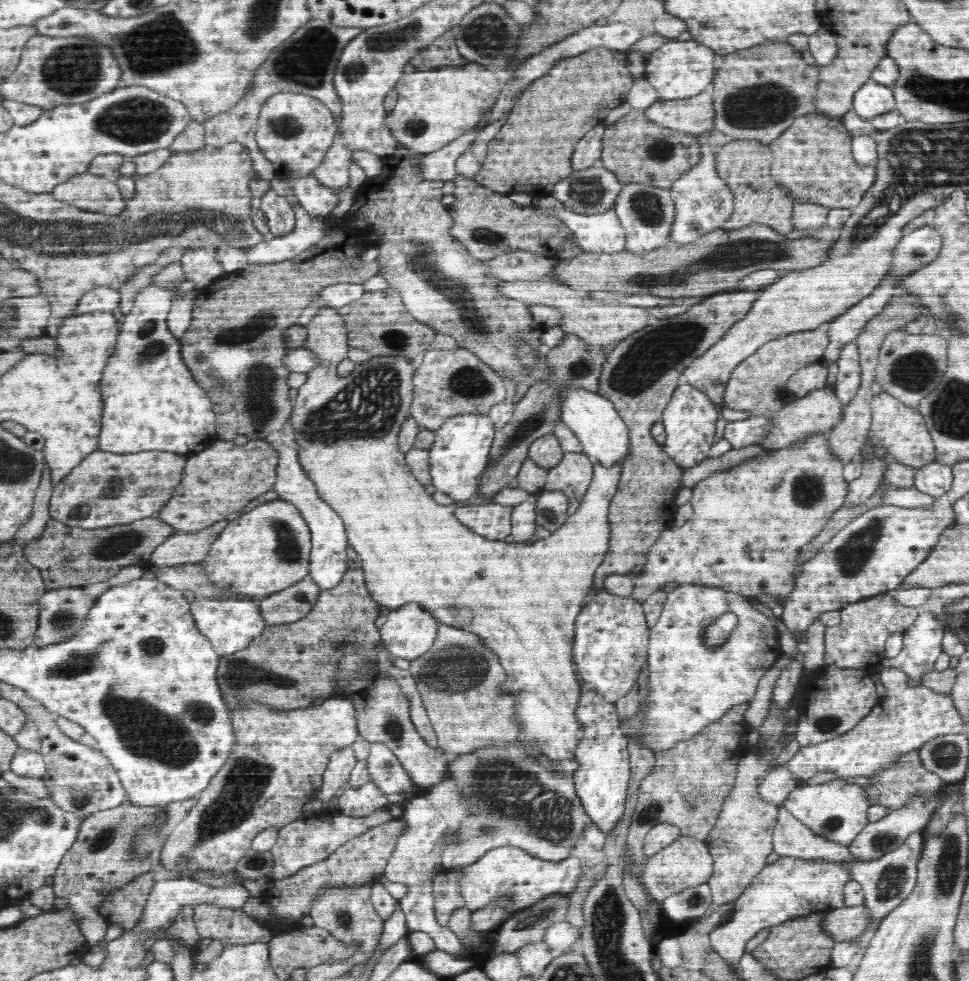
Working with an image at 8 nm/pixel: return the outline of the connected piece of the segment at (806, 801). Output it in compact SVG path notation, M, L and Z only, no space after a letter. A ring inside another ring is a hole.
M833 780L827 784L816 784L815 786L799 784L786 797L784 808L816 836L848 847L853 844L854 838L860 834L861 830L869 824L868 808L872 805L864 789L843 780Z

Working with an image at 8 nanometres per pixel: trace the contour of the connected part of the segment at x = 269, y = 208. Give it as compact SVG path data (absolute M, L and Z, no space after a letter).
M270 189L262 196L260 208L267 216L269 237L277 237L293 231L294 211L292 211L291 203L286 200L286 197L279 196Z

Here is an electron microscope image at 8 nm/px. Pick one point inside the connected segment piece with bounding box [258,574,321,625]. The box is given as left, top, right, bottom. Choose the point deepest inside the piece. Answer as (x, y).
(287, 606)

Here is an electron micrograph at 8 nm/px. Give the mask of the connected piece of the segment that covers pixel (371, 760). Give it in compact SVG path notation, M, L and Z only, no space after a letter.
M371 744L371 750L366 760L368 780L374 782L384 795L404 795L406 799L415 796L417 786L412 783L410 775L404 771L402 763L386 745Z

